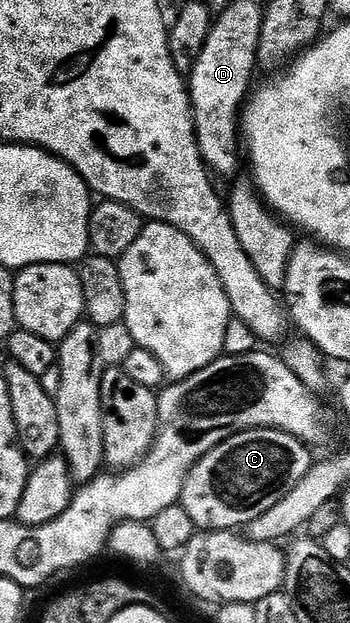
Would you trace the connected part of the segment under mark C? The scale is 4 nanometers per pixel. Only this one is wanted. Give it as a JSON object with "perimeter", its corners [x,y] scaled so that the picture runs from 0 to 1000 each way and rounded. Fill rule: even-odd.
{"perimeter":[[[729,685],[711,692],[683,692],[654,705],[637,705],[600,727],[589,727],[549,750],[523,775],[511,811],[537,823],[563,851],[660,852],[723,839],[771,811],[794,811],[806,798],[889,753],[897,730],[883,719],[834,698],[786,692],[780,685]]]}

